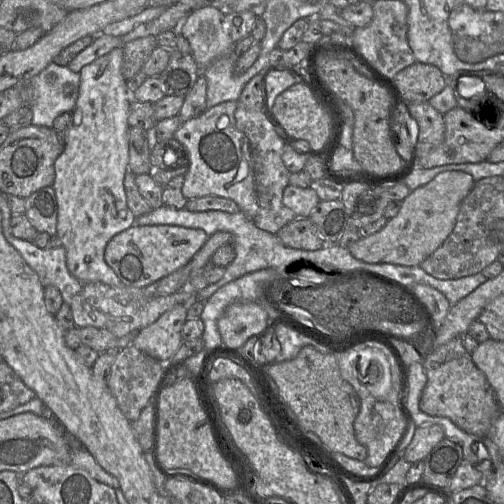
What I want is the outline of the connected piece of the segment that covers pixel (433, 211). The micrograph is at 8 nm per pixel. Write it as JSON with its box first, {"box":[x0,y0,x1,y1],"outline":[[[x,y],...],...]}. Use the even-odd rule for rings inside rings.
{"box":[347,171,474,266],"outline":[[[445,171],[413,191],[402,201],[398,214],[377,233],[351,244],[347,249],[356,259],[371,264],[390,263],[419,266],[453,231],[460,205],[474,186],[473,177],[463,171]]]}

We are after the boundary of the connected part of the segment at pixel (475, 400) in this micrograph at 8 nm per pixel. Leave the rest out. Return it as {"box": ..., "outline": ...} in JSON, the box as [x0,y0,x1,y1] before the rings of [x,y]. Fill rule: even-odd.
{"box":[419,337,502,437],"outline":[[[462,337],[453,338],[433,349],[424,357],[422,364],[427,384],[419,401],[421,411],[430,416],[446,417],[460,429],[476,437],[487,437],[502,408],[487,378],[463,346]]]}

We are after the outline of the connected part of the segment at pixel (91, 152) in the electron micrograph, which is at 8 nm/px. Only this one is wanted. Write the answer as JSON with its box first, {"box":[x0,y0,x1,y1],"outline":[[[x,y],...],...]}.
{"box":[52,47,136,287],"outline":[[[123,47],[115,48],[80,71],[80,85],[64,151],[56,159],[52,185],[57,199],[57,236],[66,251],[70,273],[82,282],[100,282],[112,287],[125,286],[105,262],[107,243],[116,234],[134,226],[136,217],[128,208],[124,177],[129,167],[128,115],[133,100],[122,75]]]}

